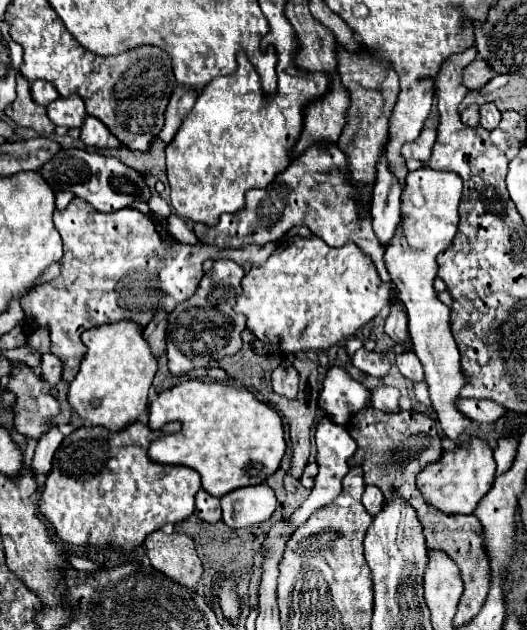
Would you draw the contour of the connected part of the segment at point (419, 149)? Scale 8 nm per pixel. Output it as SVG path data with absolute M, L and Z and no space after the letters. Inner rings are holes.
M422 129L420 137L412 143L406 143L402 147L402 155L406 159L418 159L418 161L428 161L432 155L432 147L436 143L436 129Z

